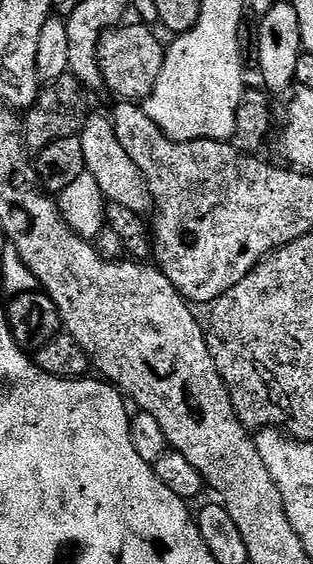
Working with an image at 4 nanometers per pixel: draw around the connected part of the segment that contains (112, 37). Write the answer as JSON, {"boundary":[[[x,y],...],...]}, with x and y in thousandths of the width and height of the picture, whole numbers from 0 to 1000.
{"boundary":[[[438,43],[441,46],[380,44],[351,53],[319,71],[313,87],[313,105],[319,106],[319,124],[335,154],[367,167],[377,177],[463,177],[470,170],[498,156],[498,142],[511,142],[511,124],[524,121],[534,83],[518,82],[518,74],[489,60],[482,48],[466,43]]]}

